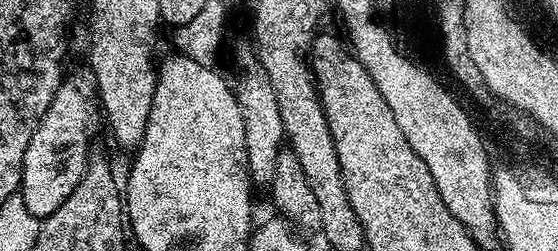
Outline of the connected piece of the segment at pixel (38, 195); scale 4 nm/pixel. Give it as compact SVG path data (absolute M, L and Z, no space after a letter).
M65 82L56 90L54 101L50 101L50 109L46 109L38 129L34 129L34 137L30 137L30 145L26 145L18 194L24 198L28 212L41 221L54 213L54 209L58 209L70 193L74 193L88 167L88 142L96 127L96 115L98 119L97 100L89 95L82 88Z

